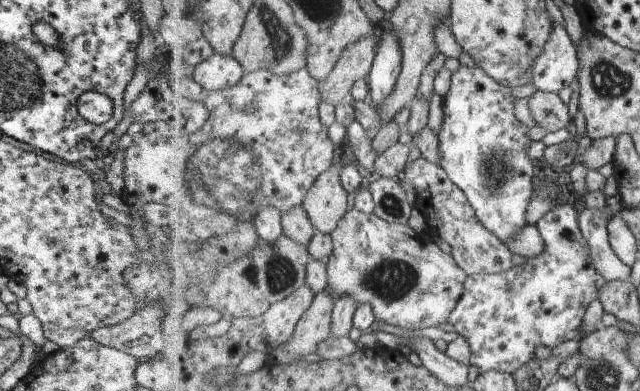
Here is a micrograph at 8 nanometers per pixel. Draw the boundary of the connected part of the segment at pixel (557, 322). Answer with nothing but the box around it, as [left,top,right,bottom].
[448,203,608,374]

